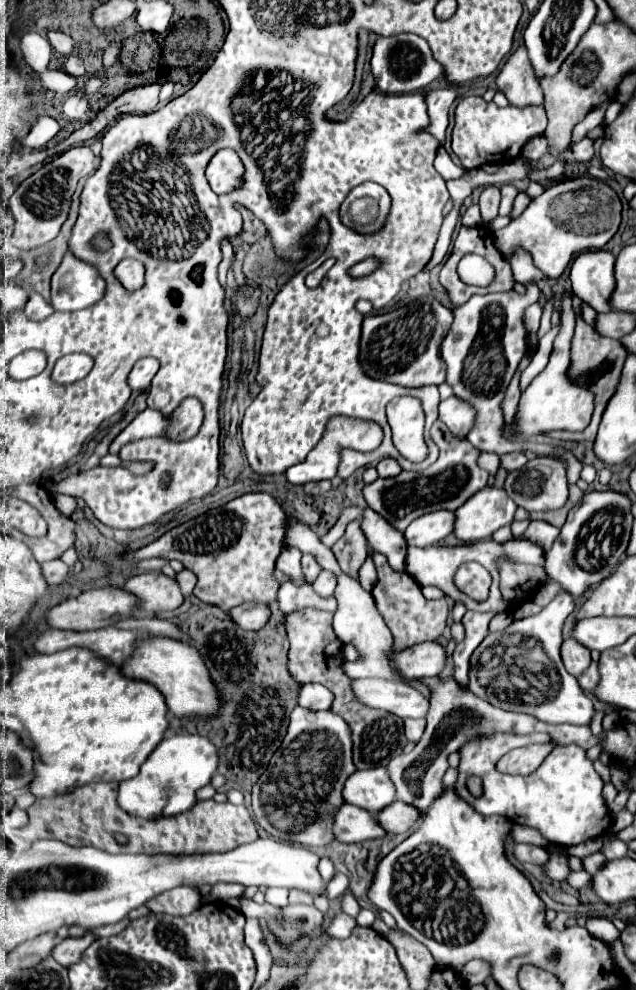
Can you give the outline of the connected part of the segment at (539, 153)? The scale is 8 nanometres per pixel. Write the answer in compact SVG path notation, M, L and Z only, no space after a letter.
M535 136L535 138L531 138L525 146L523 146L523 150L521 150L521 156L525 156L525 158L529 158L529 160L541 160L545 154L549 154L549 142L545 140L545 136Z

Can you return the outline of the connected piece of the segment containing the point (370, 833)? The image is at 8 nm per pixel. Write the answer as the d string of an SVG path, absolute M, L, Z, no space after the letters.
M353 804L341 806L333 830L339 842L365 842L387 836L387 832L381 832L381 824L377 824L377 818L371 812Z

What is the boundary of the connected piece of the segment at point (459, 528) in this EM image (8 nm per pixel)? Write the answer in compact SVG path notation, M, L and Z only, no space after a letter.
M485 486L457 508L455 536L463 542L487 540L495 530L513 522L515 510L517 504L503 488Z

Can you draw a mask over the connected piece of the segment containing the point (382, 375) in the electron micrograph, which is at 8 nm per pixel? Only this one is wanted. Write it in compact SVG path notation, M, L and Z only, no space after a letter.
M423 294L409 304L385 314L369 314L363 320L361 364L365 374L377 380L425 386L445 382L445 362L441 360L441 340L449 332L453 310L443 306L435 294Z

